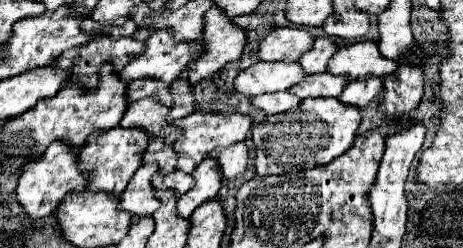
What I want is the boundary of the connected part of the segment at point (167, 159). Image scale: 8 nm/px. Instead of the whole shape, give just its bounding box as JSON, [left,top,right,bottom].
[143,143,175,175]

